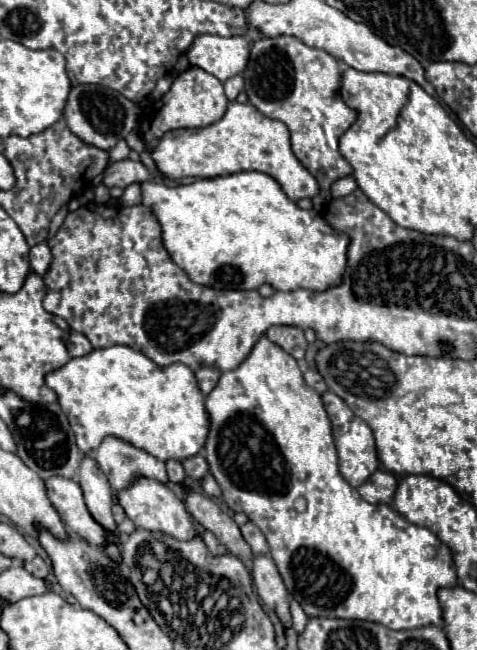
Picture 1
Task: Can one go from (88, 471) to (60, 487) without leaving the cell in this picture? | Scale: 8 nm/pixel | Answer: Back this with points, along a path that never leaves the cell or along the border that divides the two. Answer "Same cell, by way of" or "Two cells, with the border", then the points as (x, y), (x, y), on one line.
Two cells, with the border (76, 479), (82, 488), (85, 504), (91, 516), (110, 534), (110, 545), (105, 546), (103, 549)

